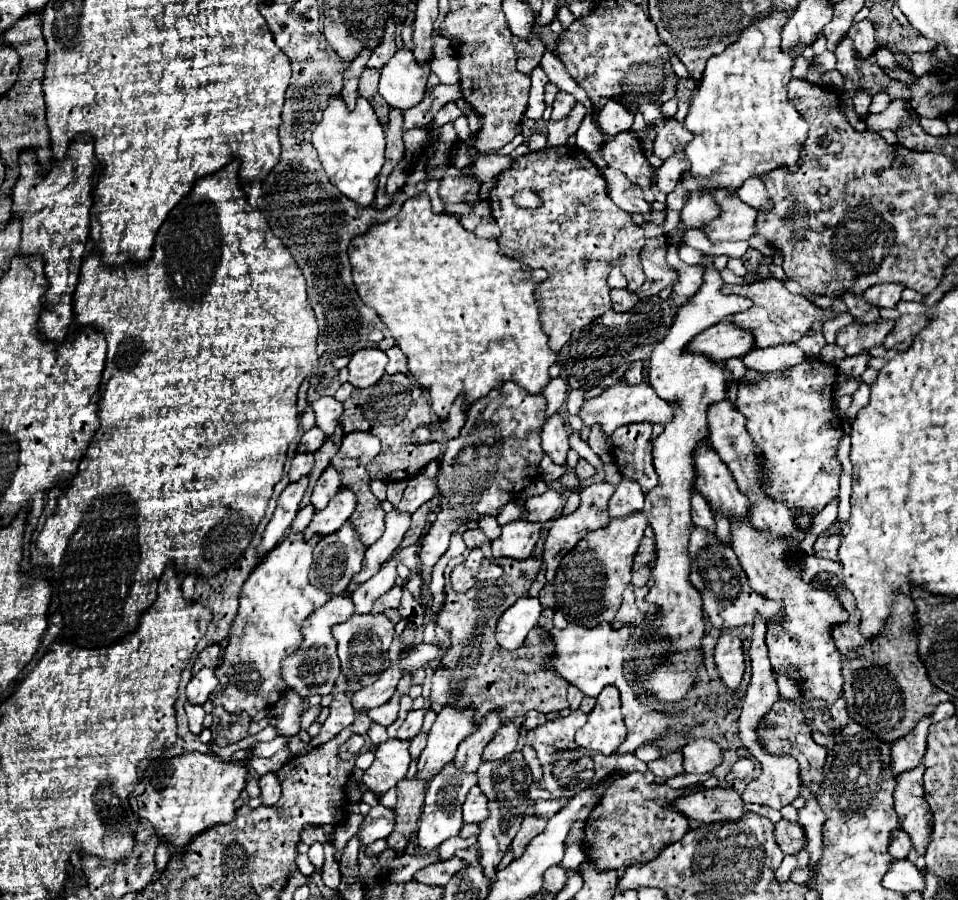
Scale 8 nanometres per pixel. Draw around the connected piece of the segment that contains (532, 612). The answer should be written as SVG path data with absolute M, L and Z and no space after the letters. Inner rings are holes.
M520 598L498 620L498 626L496 626L498 644L506 650L520 648L524 644L530 628L538 624L540 612L542 612L542 608L540 608L538 598Z

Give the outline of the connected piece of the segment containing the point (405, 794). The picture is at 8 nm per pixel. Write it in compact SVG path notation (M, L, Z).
M416 778L400 780L396 786L398 802L392 806L396 814L396 823L393 832L386 839L388 847L397 854L404 852L412 834L418 828L418 818L424 806L424 792L426 784L418 784Z

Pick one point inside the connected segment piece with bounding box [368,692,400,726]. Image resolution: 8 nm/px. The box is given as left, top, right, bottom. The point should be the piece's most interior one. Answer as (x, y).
(385, 715)

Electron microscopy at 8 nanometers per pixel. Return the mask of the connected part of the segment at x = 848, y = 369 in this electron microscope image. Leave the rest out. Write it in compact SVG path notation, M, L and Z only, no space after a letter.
M863 352L854 356L845 356L838 368L850 378L859 378L867 369L871 356L868 352Z

